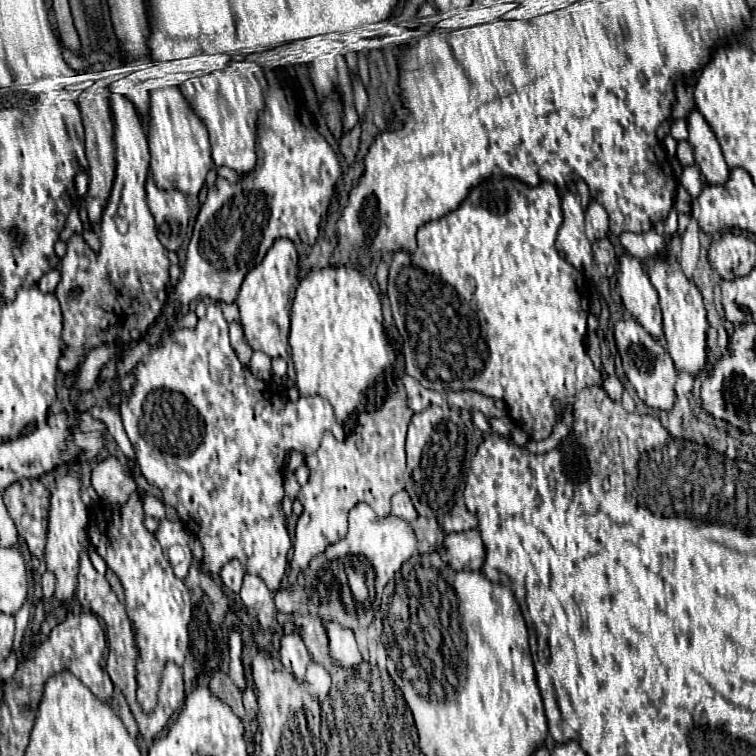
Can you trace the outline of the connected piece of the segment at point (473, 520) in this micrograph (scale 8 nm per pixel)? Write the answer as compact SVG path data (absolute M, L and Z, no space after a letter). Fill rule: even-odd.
M457 504L449 514L445 514L445 518L441 520L441 528L445 534L477 528L477 516L469 514L469 510L465 510L465 504Z

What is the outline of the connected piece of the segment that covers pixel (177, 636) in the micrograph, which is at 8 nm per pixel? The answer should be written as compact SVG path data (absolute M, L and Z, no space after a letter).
M131 494L129 502L117 510L103 508L101 516L89 528L89 536L93 536L97 552L121 578L121 584L125 588L125 608L133 622L135 640L141 652L137 702L145 712L151 712L157 704L157 686L163 664L167 660L183 664L190 648L187 626L192 618L191 594L183 580L173 574L173 568L169 566L169 560L165 558L155 534L145 530L143 504L139 494Z

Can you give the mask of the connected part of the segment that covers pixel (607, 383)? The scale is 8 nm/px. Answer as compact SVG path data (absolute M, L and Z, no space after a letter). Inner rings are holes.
M605 376L605 378L603 378L601 388L609 394L609 398L611 398L611 400L621 400L623 384L619 382L619 378L617 378L617 376Z

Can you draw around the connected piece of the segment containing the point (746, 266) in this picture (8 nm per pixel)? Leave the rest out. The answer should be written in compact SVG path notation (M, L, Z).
M727 232L713 238L709 248L709 264L721 278L739 278L755 268L755 242L745 234Z

